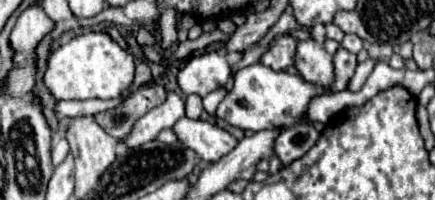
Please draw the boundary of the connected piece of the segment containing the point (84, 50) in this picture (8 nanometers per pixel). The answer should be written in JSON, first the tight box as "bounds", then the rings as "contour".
{"bounds":[44,32,134,100],"contour":[[[88,32],[72,38],[54,50],[44,72],[44,86],[56,100],[86,100],[86,98],[118,98],[134,80],[134,58],[122,50],[108,34]]]}

